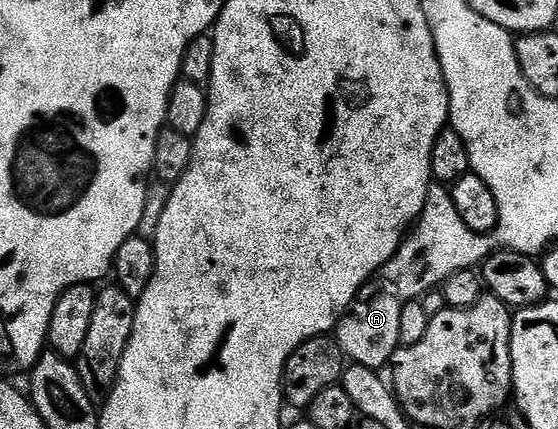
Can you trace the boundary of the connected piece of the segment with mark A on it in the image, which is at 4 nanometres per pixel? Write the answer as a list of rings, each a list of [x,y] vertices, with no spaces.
[[[380,289],[362,290],[357,299],[349,306],[345,316],[337,322],[335,342],[344,358],[350,364],[359,367],[381,369],[388,364],[401,346],[399,337],[399,317],[403,306],[402,300],[391,297]]]

